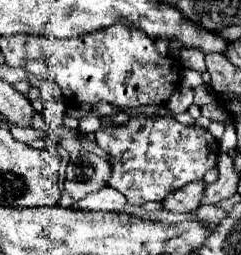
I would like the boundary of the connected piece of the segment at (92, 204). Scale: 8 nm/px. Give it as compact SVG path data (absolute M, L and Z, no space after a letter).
M106 187L100 189L96 193L88 193L84 199L78 201L78 209L84 211L112 211L112 213L120 213L126 205L124 195L120 195L116 189Z

